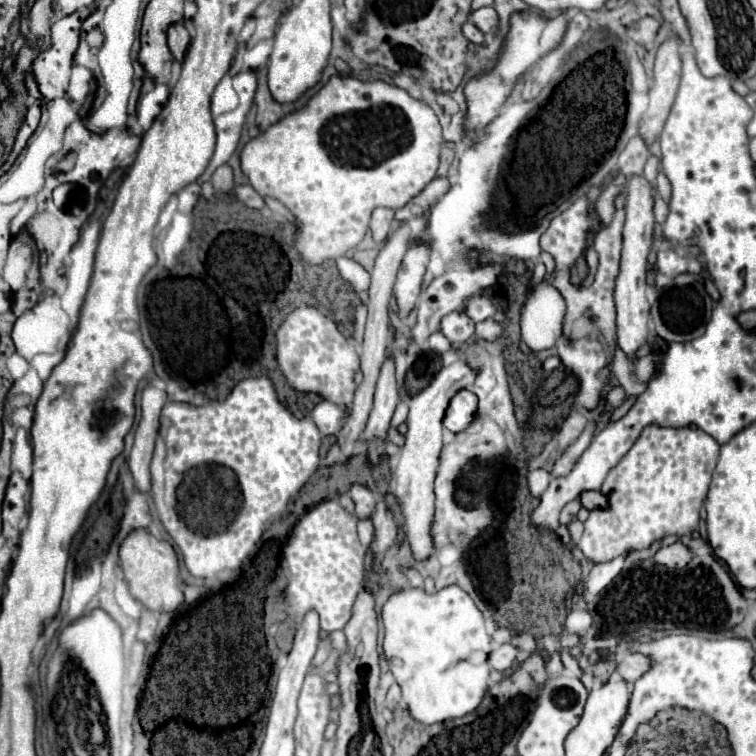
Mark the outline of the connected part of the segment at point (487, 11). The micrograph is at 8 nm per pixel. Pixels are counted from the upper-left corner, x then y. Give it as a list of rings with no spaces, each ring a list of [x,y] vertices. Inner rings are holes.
[[[482,6],[478,10],[472,10],[468,20],[478,28],[482,30],[484,34],[496,34],[496,24],[498,24],[498,16],[496,16],[496,10],[492,6]]]

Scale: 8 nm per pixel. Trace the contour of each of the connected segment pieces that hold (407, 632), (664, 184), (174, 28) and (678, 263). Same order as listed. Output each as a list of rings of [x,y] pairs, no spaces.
[[[406,586],[386,600],[380,614],[384,622],[384,656],[390,672],[402,688],[402,698],[406,700],[412,718],[422,724],[434,724],[462,718],[476,710],[488,688],[490,636],[486,634],[482,612],[476,608],[472,598],[458,586],[446,586],[436,594]]]
[[[662,172],[656,178],[656,190],[658,190],[658,194],[660,194],[662,200],[666,200],[666,202],[670,200],[670,182],[668,182],[668,178]]]
[[[176,22],[176,24],[168,26],[166,36],[168,36],[168,48],[170,48],[172,56],[176,60],[182,60],[186,48],[190,44],[190,32],[188,32],[188,28],[182,22]]]
[[[672,248],[668,250],[660,250],[658,252],[658,260],[656,260],[656,270],[668,278],[676,278],[678,274],[686,272],[688,268],[688,260],[678,256],[678,252],[674,252]]]

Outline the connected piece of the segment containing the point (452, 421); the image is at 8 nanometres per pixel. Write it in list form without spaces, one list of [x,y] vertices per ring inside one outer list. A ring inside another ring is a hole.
[[[460,390],[452,400],[444,416],[444,426],[450,432],[462,432],[476,420],[478,398],[470,390]]]

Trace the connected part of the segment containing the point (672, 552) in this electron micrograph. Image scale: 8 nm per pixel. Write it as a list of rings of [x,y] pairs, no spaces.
[[[678,540],[670,546],[662,546],[656,556],[654,556],[654,562],[656,564],[662,564],[666,568],[684,568],[692,558],[692,552]]]

